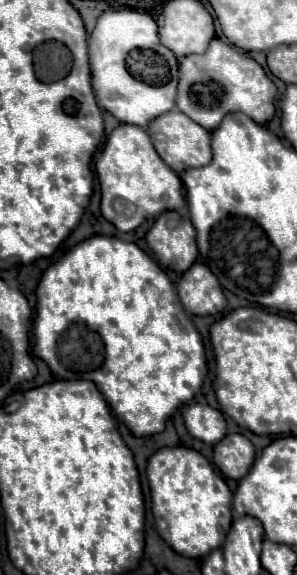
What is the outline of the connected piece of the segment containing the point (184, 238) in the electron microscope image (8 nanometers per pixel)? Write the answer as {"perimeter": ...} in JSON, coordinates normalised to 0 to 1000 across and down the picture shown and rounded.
{"perimeter":[[[603,369],[542,372],[495,403],[495,424],[522,449],[569,470],[616,477],[663,452],[657,397]]]}

